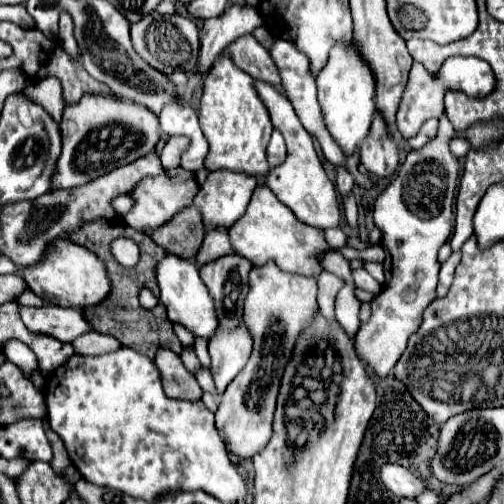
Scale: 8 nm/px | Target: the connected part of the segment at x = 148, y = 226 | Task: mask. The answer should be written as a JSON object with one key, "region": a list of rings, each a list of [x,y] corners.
{"region":[[[182,167],[164,171],[158,177],[146,177],[130,193],[136,201],[136,205],[128,215],[124,215],[124,223],[128,223],[136,231],[150,233],[152,229],[158,229],[160,225],[164,225],[164,221],[170,221],[180,209],[190,207],[198,189],[200,189],[200,183],[196,179],[196,173],[186,171]]]}

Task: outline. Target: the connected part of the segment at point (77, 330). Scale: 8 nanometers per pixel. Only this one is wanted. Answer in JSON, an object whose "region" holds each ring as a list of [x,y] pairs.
{"region":[[[58,305],[20,307],[20,317],[30,331],[52,335],[64,343],[72,343],[80,335],[92,331],[82,311],[74,307],[58,307]]]}

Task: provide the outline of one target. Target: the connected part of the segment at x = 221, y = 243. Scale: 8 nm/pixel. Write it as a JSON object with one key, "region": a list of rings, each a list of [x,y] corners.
{"region":[[[208,229],[206,239],[200,247],[200,253],[196,255],[196,265],[202,267],[230,251],[232,251],[232,245],[228,241],[228,229]]]}

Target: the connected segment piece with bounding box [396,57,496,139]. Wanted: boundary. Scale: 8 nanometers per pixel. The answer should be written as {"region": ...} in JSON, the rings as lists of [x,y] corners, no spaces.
{"region":[[[450,57],[444,61],[442,69],[438,73],[428,73],[424,69],[424,65],[414,63],[412,71],[410,71],[410,81],[404,89],[404,95],[400,99],[398,105],[398,113],[396,113],[396,127],[402,133],[404,139],[410,139],[418,133],[418,129],[422,127],[422,123],[430,117],[440,117],[444,113],[444,93],[456,89],[472,99],[484,99],[486,95],[490,95],[496,87],[496,77],[492,73],[492,67],[476,57]]]}

